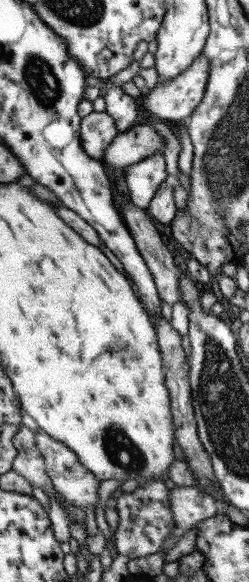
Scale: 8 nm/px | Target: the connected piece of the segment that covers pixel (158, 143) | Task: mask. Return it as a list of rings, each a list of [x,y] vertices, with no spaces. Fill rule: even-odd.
[[[140,122],[135,128],[119,132],[105,150],[102,161],[111,169],[124,170],[154,153],[162,152],[165,147],[167,143],[157,129]]]

